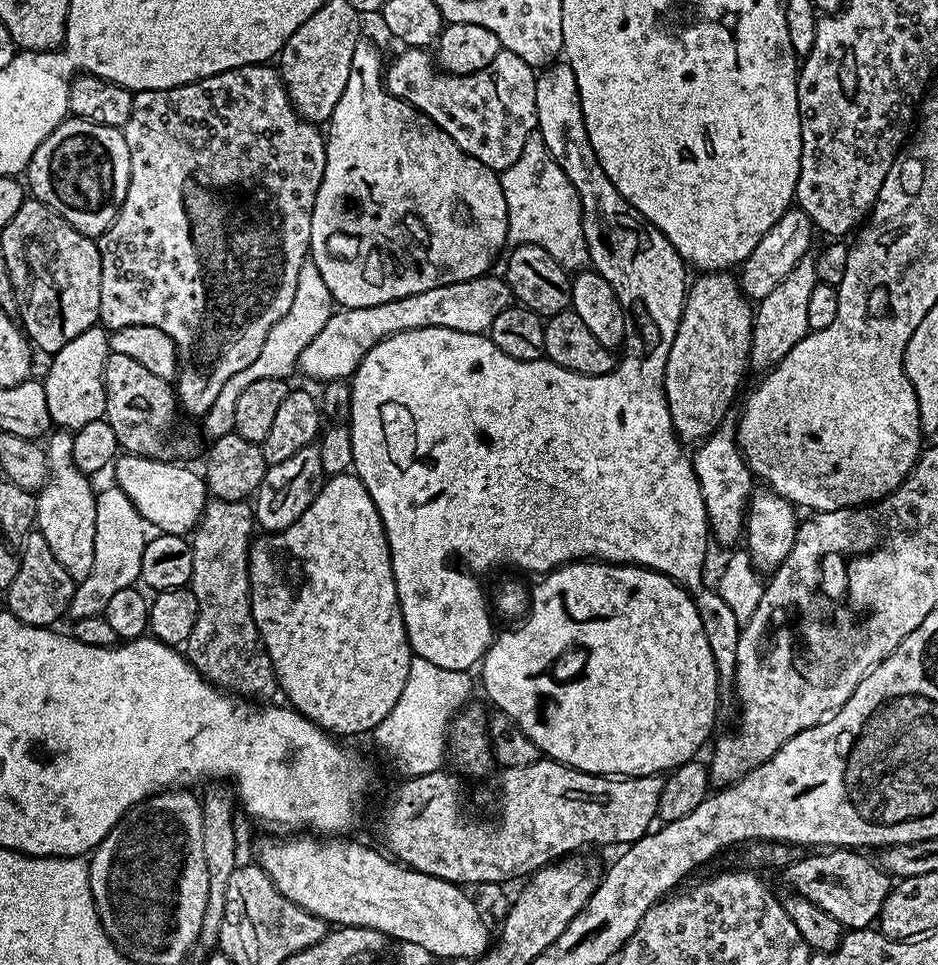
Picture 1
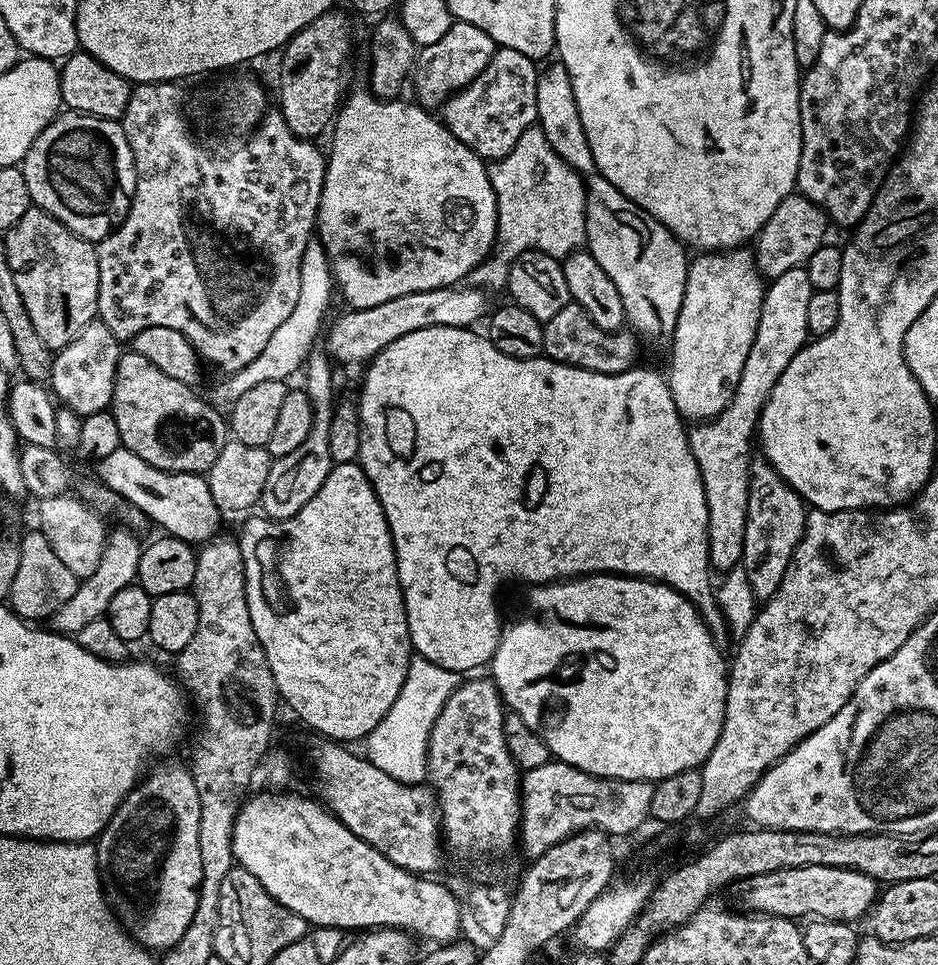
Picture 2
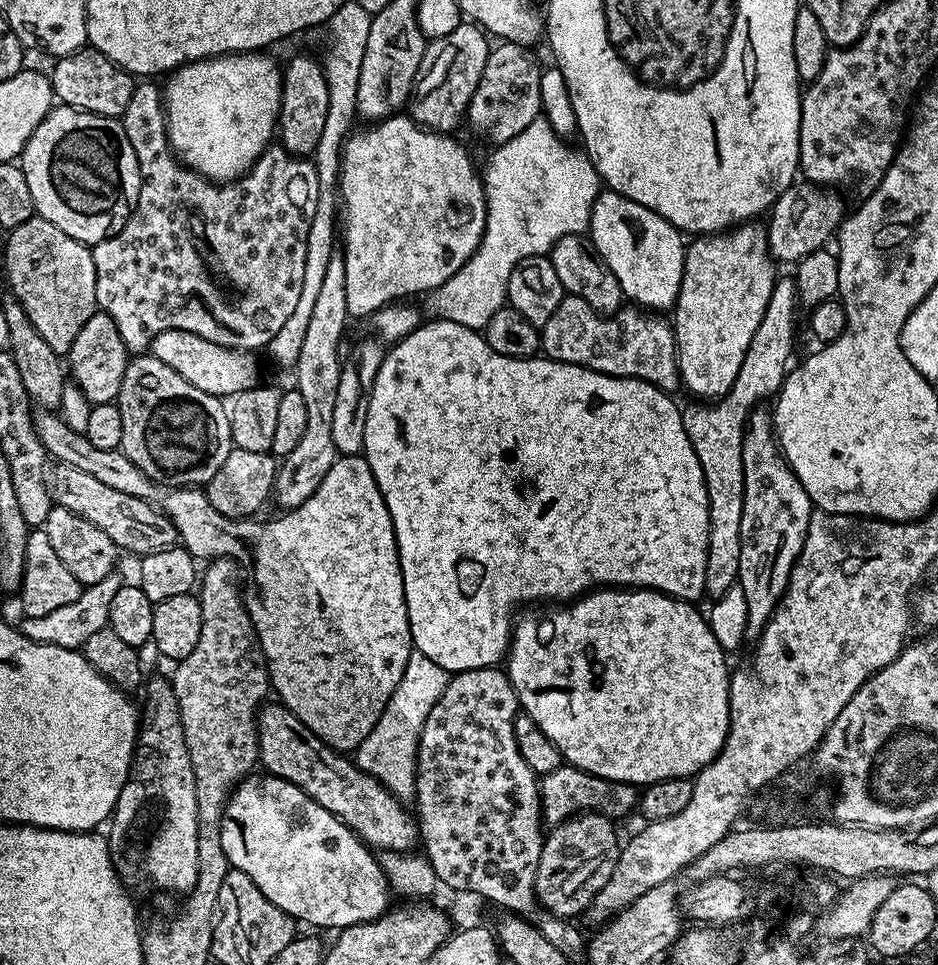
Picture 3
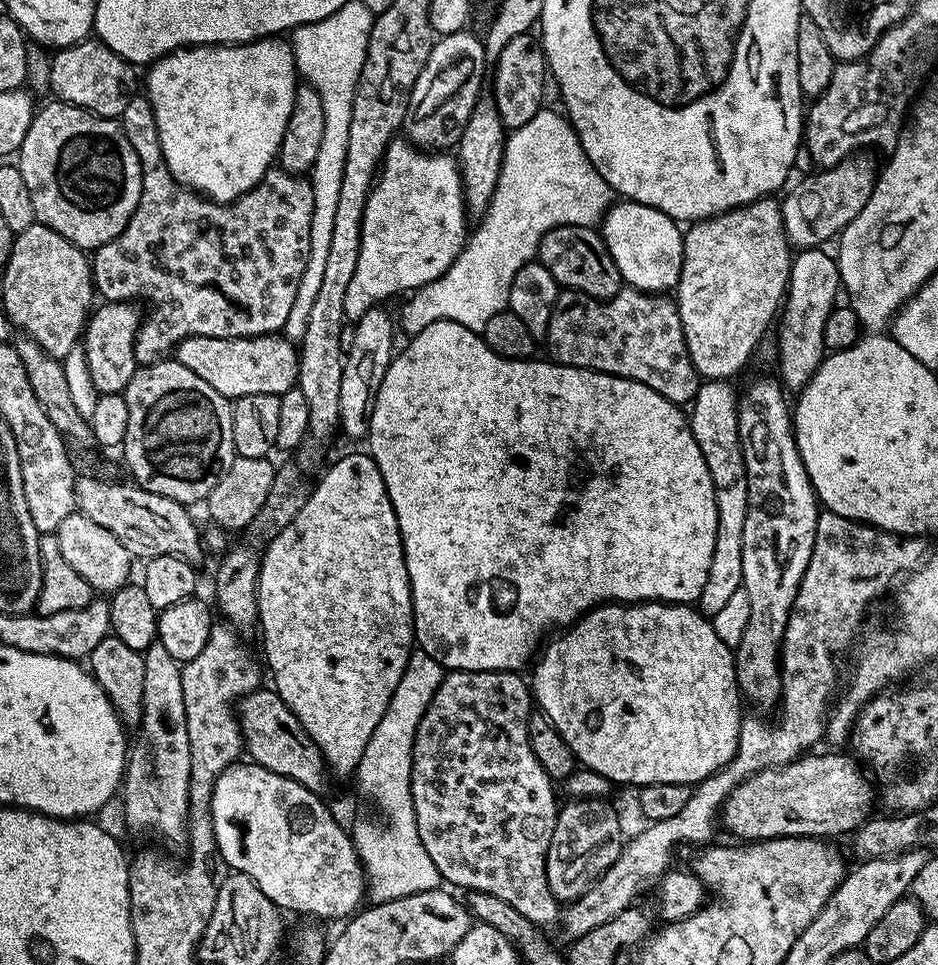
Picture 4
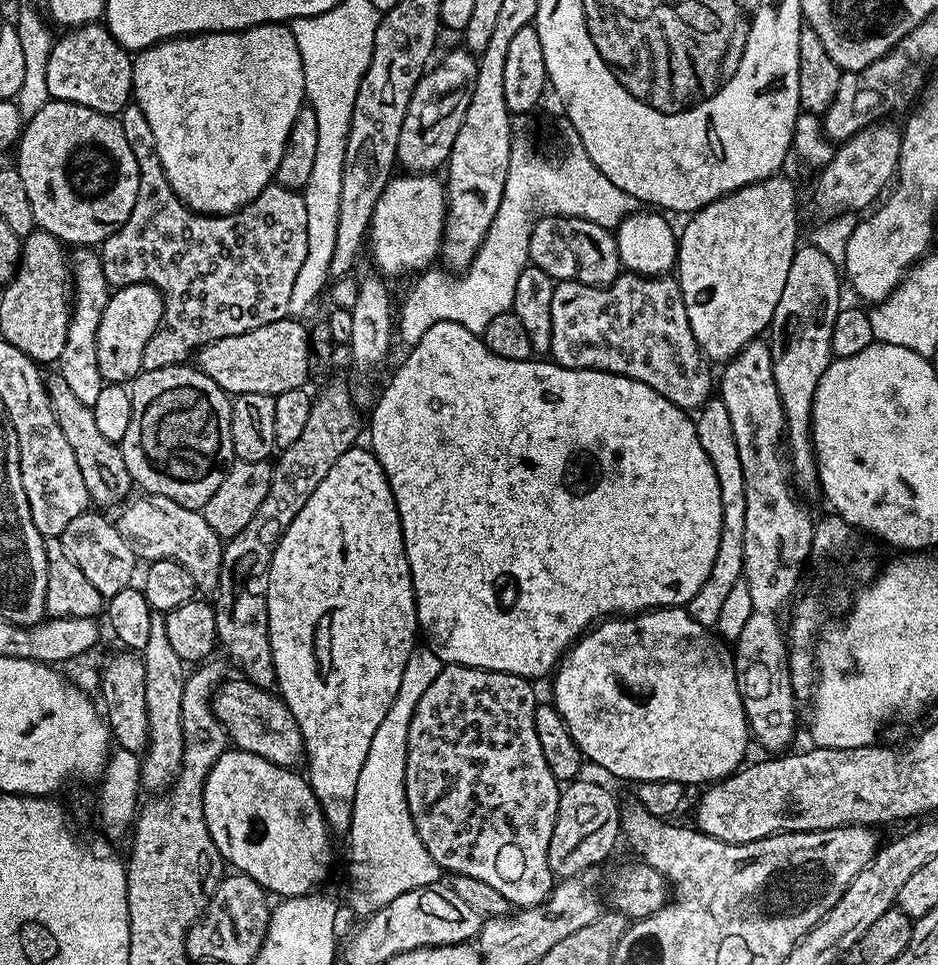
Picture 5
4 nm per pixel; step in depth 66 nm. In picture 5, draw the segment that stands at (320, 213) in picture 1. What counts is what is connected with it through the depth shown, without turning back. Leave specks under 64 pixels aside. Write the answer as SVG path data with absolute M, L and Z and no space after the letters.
M396 174L388 181L386 190L382 190L382 198L378 198L378 206L374 206L372 226L366 236L370 246L372 242L372 256L385 277L396 276L403 268L419 274L431 269L435 265L432 263L437 263L440 244L444 241L444 213L448 211L448 202L445 185L441 181L439 184L436 178L432 174Z

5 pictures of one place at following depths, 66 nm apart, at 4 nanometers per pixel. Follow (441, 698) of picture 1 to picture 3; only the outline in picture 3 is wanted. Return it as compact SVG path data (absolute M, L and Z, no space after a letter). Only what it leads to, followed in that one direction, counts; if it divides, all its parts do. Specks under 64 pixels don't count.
M413 651L406 662L406 670L402 670L402 682L394 690L386 710L382 710L382 718L378 718L374 730L366 734L354 753L356 765L390 789L401 802L415 797L416 751L420 745L420 731L426 718L430 718L434 702L442 698L442 690L446 690L449 679L450 673L438 666L438 662L430 662L426 654Z

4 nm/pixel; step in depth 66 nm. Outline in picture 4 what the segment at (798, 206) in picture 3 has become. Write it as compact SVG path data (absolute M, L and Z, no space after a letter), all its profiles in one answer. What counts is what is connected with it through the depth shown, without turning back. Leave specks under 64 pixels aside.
M864 150L847 156L832 168L817 171L817 176L808 176L796 185L793 183L783 193L780 205L782 222L786 238L793 249L819 248L827 245L826 242L831 236L832 239L839 237L845 226L854 222L854 218L858 218L862 206L866 206L874 190L878 175L878 164L868 156L871 155Z

